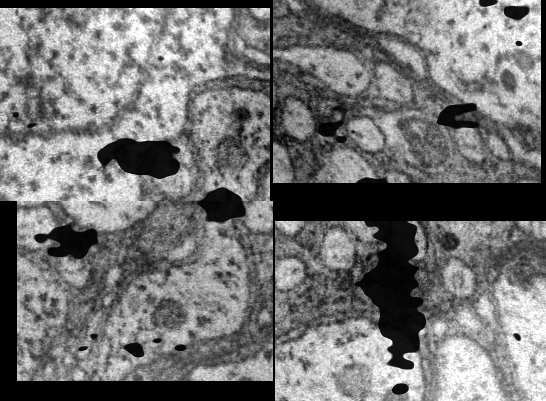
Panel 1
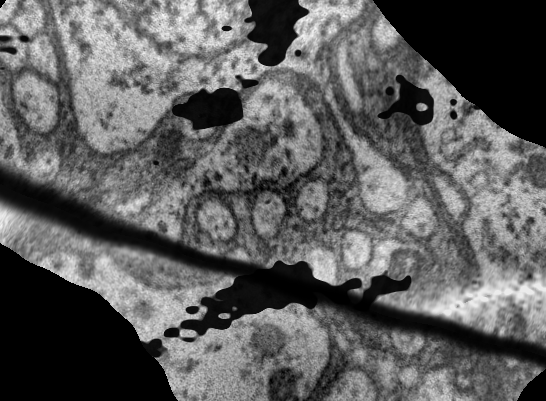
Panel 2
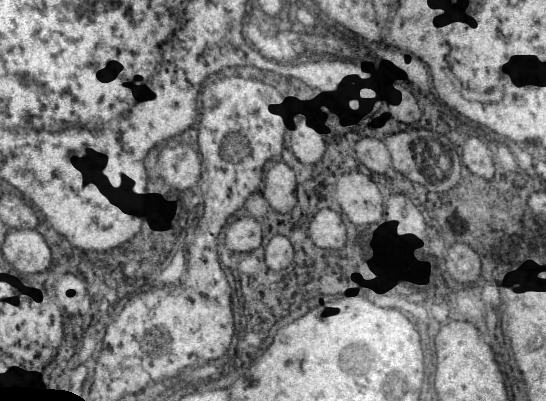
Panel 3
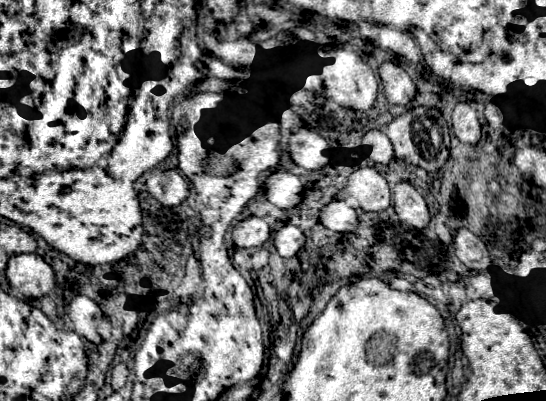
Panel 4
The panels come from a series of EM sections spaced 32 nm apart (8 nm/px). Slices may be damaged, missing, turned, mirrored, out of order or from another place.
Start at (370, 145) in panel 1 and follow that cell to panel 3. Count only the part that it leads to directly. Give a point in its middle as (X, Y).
(372, 152)

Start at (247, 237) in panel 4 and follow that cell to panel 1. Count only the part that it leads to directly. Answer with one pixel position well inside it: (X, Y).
(266, 213)

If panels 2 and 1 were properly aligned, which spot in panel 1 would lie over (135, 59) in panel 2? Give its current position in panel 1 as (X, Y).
(76, 160)

